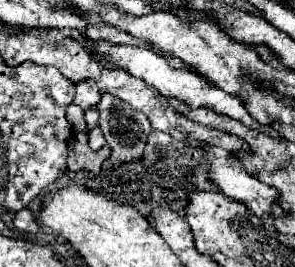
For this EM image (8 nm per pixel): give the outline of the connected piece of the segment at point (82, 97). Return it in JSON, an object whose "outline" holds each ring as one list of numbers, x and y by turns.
{"outline":[[90,79,76,84,76,98,74,98,74,104,80,106,82,110,90,110,94,108,101,98,96,83]]}

